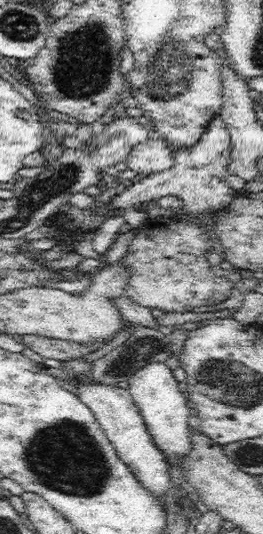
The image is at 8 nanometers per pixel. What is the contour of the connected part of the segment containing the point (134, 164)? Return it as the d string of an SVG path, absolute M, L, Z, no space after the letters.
M150 132L145 143L136 145L129 153L122 167L138 174L159 173L174 166L174 153L171 146L156 132Z

